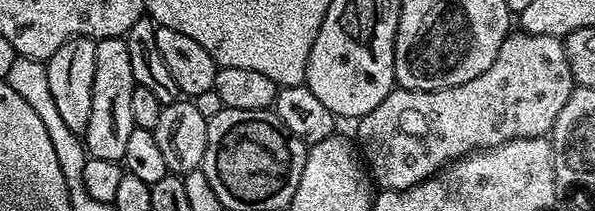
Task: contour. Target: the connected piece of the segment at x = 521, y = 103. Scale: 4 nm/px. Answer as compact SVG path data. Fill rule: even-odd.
M512 31L508 33L505 43L501 43L501 51L497 51L497 59L493 59L493 67L489 67L489 71L484 71L482 75L477 75L477 79L469 79L469 83L461 83L457 87L449 87L448 89L434 89L428 93L418 93L415 89L400 89L398 87L391 90L391 93L375 110L369 115L358 118L359 137L357 136L357 146L362 154L363 160L366 162L367 169L370 170L370 175L373 178L374 184L380 190L385 189L408 189L414 185L420 185L422 181L427 181L433 174L439 172L445 165L451 164L453 161L458 161L467 156L469 153L476 152L481 149L491 149L494 145L504 145L507 141L513 139L521 139L522 137L547 137L551 132L553 123L557 119L557 115L561 115L561 107L565 107L565 103L569 103L569 95L571 90L576 88L575 80L569 69L569 59L567 58L567 46L560 38L550 37L549 35L533 35L532 33L524 33L522 31ZM421 115L421 119L427 121L427 115L431 121L429 125L429 145L427 147L407 147L407 151L403 153L379 153L379 139L381 135L393 135L393 131L397 131L401 119L409 121L411 117Z

